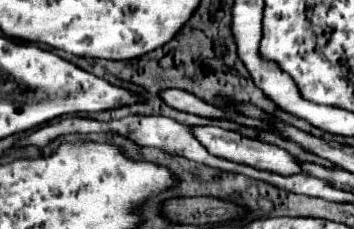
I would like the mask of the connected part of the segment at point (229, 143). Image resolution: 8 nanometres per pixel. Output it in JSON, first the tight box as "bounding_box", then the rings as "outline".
{"bounding_box":[191,125,301,175],"outline":[[[193,125],[191,127],[195,139],[215,157],[223,157],[235,163],[243,163],[243,165],[251,165],[255,169],[265,169],[265,171],[273,171],[273,173],[281,173],[281,175],[291,175],[291,173],[301,173],[301,167],[297,163],[295,157],[291,157],[285,149],[259,141],[259,139],[251,139],[245,135],[239,135],[237,131],[227,131],[215,125]]]}

